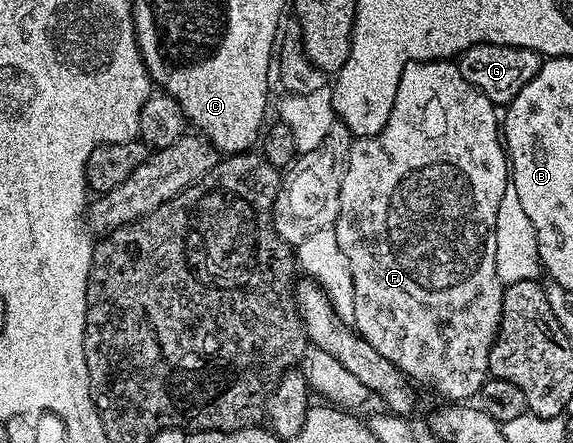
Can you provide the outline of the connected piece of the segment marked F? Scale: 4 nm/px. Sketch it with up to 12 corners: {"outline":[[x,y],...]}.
{"outline":[[456,61],[408,62],[331,227],[357,334],[472,399],[511,167]]}

